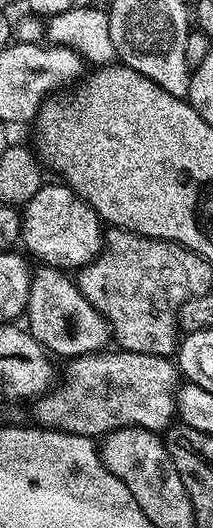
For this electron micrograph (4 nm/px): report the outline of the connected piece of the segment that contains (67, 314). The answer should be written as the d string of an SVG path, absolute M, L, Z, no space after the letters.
M46 265L34 272L25 312L26 326L35 340L52 356L94 355L112 342L111 326L107 318L93 309L91 302L80 293L78 282L67 275L70 274L66 270Z

